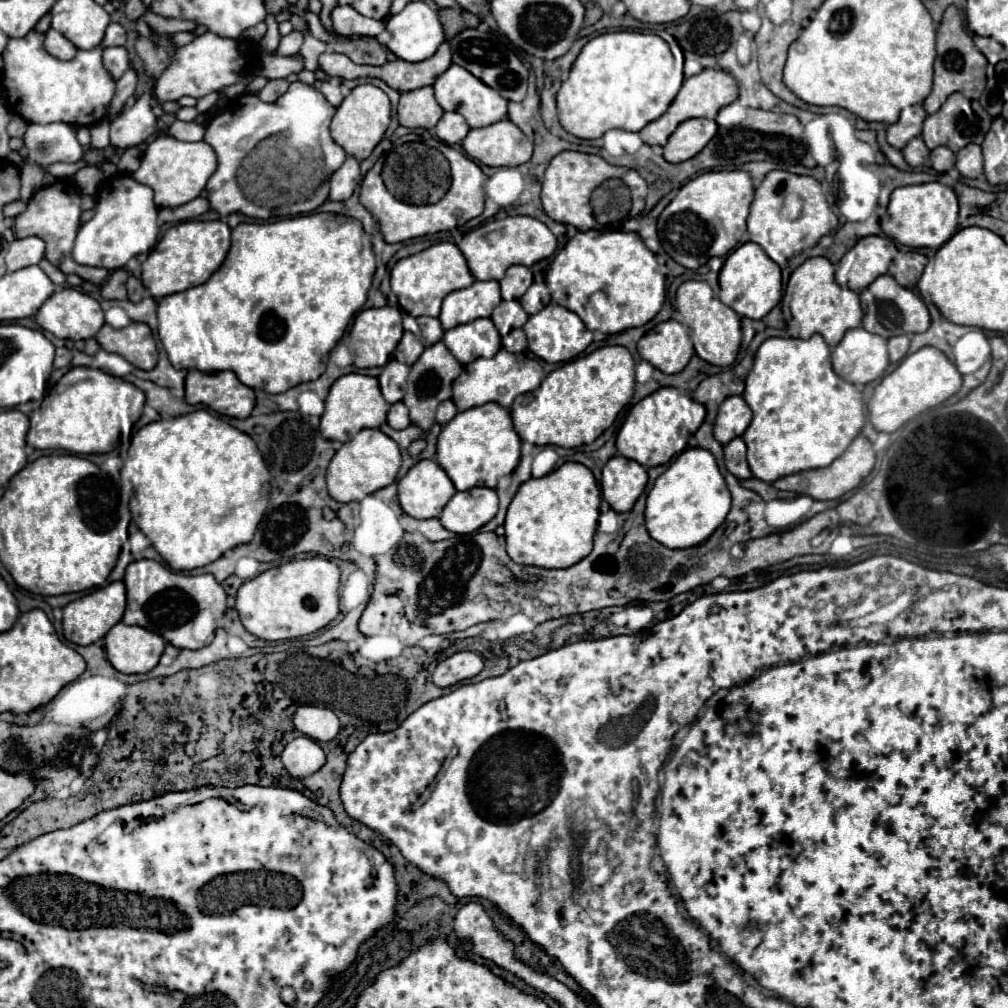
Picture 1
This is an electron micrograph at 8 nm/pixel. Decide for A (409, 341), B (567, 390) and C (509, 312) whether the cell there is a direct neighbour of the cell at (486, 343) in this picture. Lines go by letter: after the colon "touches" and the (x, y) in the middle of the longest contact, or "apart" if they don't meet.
A: apart
B: apart
C: touches (495, 326)

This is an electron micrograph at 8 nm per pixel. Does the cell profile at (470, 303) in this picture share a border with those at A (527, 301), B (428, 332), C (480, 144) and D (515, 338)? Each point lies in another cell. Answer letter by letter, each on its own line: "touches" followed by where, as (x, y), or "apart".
A: apart
B: touches (441, 323)
C: apart
D: apart

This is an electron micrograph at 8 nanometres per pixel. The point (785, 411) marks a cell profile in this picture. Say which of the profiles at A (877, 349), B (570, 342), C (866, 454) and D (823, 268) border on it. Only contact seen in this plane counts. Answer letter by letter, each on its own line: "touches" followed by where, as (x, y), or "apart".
A: touches (842, 377)
B: apart
C: touches (817, 467)
D: touches (811, 337)

